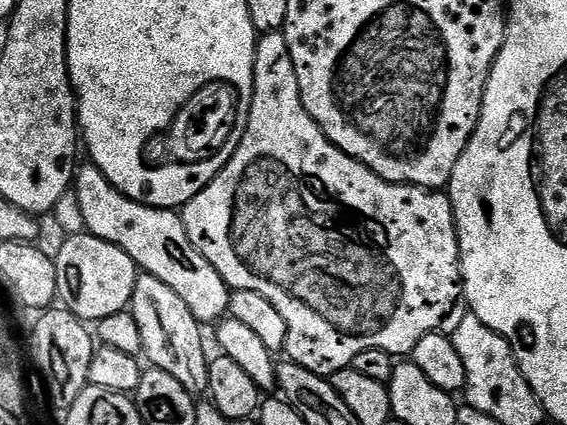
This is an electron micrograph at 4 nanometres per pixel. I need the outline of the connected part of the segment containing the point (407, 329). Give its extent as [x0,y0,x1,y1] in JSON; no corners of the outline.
[179,32,466,378]

